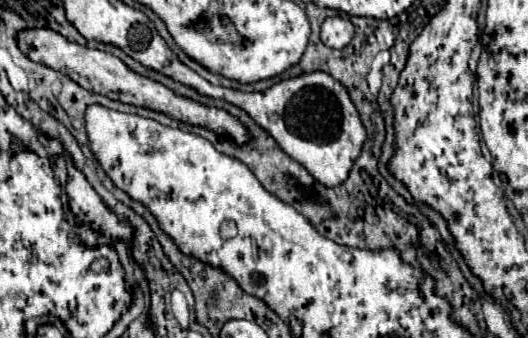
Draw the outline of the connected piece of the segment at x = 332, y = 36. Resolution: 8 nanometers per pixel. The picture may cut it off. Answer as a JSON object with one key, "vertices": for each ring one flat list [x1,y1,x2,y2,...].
{"vertices":[[341,16,327,18,321,26,321,42,329,48,345,48,355,34,355,26]]}

